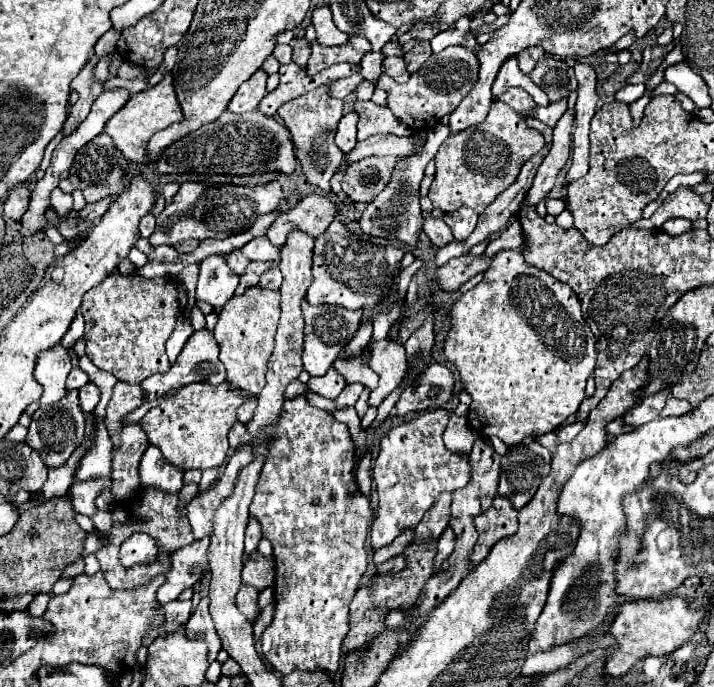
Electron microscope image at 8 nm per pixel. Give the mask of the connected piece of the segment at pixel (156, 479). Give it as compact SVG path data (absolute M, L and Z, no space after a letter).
M149 446L141 458L141 484L155 486L165 492L179 492L183 486L183 470L173 468L163 456L157 446Z

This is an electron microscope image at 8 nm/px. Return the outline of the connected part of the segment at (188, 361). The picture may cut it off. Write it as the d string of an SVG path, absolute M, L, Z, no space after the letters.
M203 328L203 330L197 330L193 332L193 336L187 340L185 348L181 350L177 362L169 368L169 372L165 374L155 374L155 376L149 376L147 380L141 382L143 390L147 392L147 398L145 402L151 402L151 400L157 400L159 396L171 392L171 390L177 390L181 386L187 386L191 382L209 382L209 384L221 384L225 378L225 368L219 360L219 346L217 346L217 340L213 336L211 330Z

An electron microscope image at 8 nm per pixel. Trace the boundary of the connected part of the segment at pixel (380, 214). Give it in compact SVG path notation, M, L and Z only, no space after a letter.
M437 124L435 128L429 130L429 136L427 136L427 144L425 148L417 154L417 156L409 156L407 160L405 158L399 158L395 170L393 170L393 178L391 182L387 184L385 192L381 192L363 212L361 220L359 220L359 226L365 234L371 234L371 236L381 236L381 238L393 238L393 240L399 240L403 244L409 244L409 246L415 246L417 240L419 240L419 232L423 228L423 216L421 216L421 206L419 206L419 182L425 174L425 166L427 162L437 154L439 146L445 142L445 138L449 136L449 126L447 124Z

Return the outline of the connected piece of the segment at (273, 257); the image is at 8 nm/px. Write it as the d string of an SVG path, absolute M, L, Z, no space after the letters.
M267 236L253 238L241 250L249 260L257 260L257 262L279 262L281 258L281 246L273 246L267 240Z

